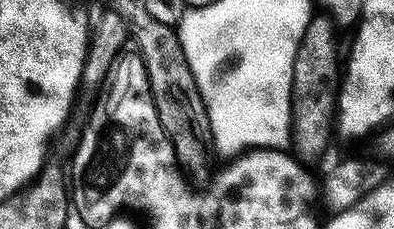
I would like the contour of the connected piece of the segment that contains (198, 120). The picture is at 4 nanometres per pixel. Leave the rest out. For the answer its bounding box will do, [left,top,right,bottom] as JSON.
[114,48,275,198]

